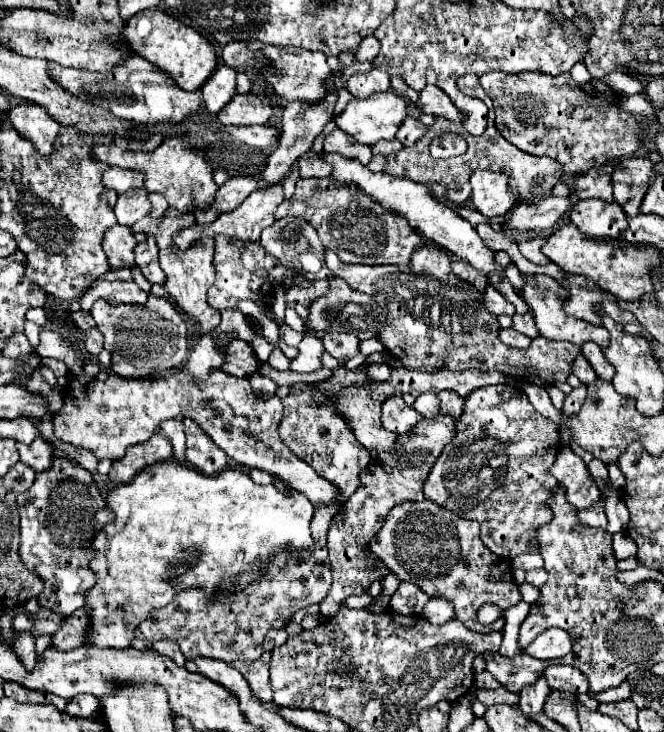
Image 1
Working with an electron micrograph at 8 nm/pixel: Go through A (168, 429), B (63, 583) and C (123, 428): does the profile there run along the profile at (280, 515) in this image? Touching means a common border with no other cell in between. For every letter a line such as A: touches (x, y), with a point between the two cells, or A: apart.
A: touches (177, 461)
B: touches (94, 551)
C: touches (303, 494)

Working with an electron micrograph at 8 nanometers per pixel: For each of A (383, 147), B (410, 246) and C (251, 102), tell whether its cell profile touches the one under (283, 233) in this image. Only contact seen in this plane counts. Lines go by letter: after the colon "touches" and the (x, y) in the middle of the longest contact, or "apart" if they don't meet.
A: apart
B: touches (308, 223)
C: apart

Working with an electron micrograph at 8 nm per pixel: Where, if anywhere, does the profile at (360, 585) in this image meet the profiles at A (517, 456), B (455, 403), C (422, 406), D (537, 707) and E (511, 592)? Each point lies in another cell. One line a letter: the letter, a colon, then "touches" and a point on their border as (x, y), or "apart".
A: touches (437, 457)
B: touches (449, 416)
C: touches (432, 418)
D: apart
E: touches (389, 511)

